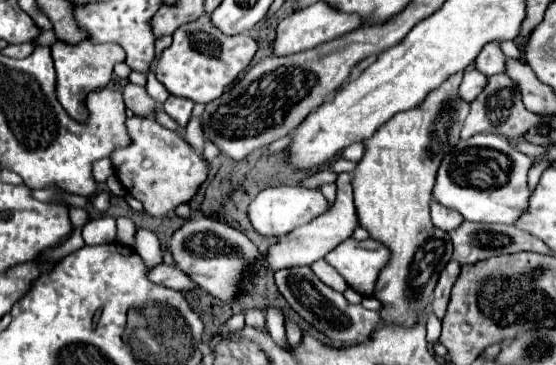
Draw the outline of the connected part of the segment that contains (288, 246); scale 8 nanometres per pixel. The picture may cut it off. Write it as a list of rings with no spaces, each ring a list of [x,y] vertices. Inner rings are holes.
[[[343,172],[337,176],[337,200],[333,204],[331,210],[327,210],[325,214],[313,218],[309,224],[295,228],[293,232],[289,232],[285,238],[281,238],[277,244],[273,244],[269,248],[269,268],[275,272],[279,268],[291,268],[291,266],[309,266],[315,260],[325,258],[333,248],[337,248],[343,240],[351,238],[355,228],[359,226],[357,220],[357,210],[353,204],[353,188],[351,188],[351,180],[349,174]]]

